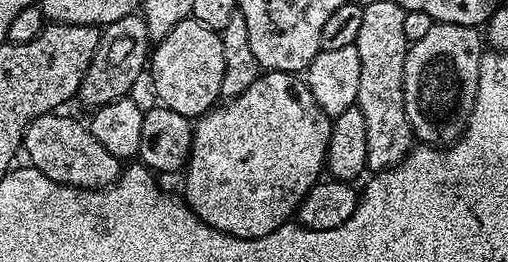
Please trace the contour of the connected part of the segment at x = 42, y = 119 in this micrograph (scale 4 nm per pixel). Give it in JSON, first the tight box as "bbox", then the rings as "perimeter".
{"bbox":[23,111,122,189],"perimeter":[[[54,111],[39,115],[30,123],[23,142],[24,156],[29,156],[28,164],[40,173],[45,173],[60,185],[70,185],[76,189],[100,189],[113,184],[121,175],[122,162],[89,130],[84,120],[64,117],[64,112]]]}

